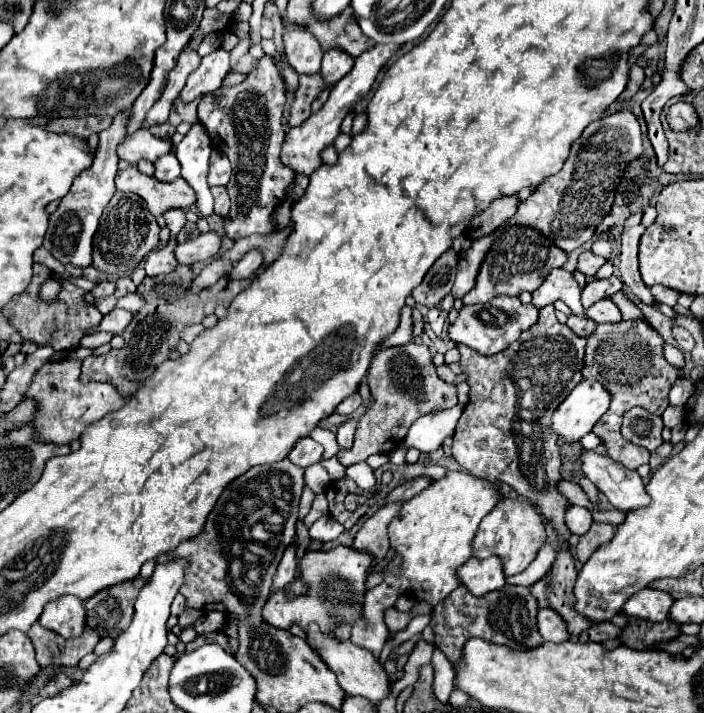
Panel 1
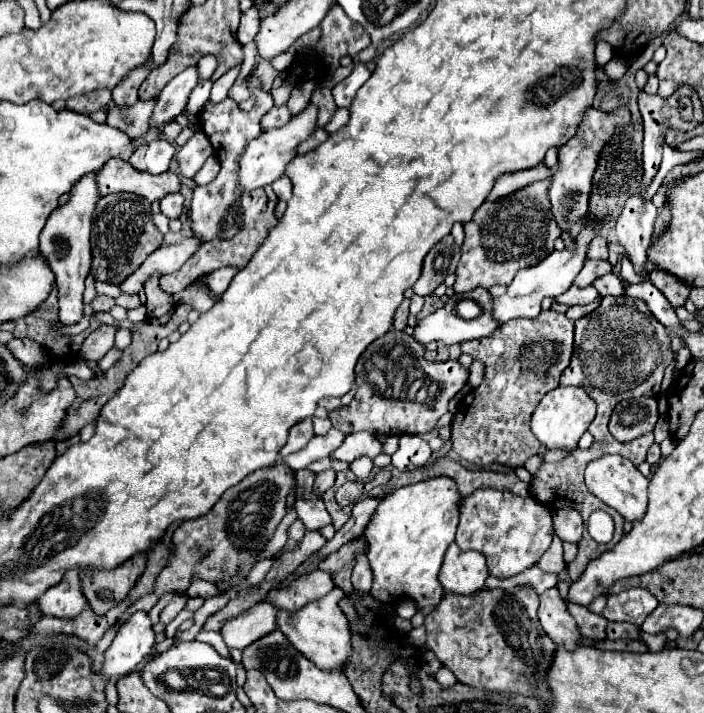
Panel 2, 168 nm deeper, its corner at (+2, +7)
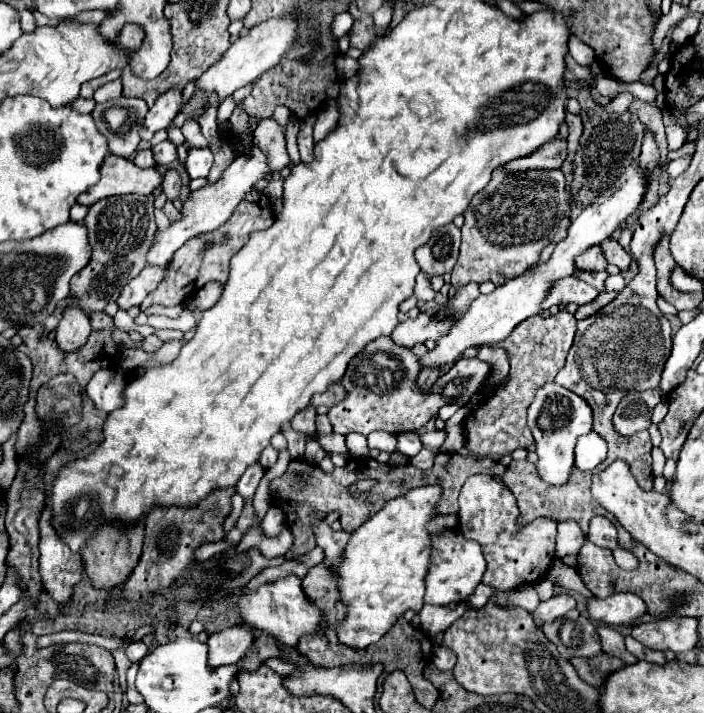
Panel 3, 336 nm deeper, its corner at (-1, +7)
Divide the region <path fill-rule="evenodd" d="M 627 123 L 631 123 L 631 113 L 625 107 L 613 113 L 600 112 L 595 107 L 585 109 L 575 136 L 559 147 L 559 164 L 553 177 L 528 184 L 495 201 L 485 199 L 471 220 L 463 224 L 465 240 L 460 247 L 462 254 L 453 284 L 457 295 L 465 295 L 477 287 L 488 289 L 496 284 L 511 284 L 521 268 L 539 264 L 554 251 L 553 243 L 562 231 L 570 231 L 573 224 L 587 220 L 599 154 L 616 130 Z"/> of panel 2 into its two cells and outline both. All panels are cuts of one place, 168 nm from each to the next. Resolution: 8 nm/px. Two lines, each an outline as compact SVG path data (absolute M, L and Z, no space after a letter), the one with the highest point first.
M595 107L587 108L575 136L559 147L559 164L553 177L550 177L552 184L548 190L548 196L552 213L562 231L570 231L573 224L587 220L589 195L599 154L602 153L611 136L615 135L616 130L625 127L627 123L631 123L631 113L625 107L618 108L613 113L600 112Z
M550 178L538 180L524 188L498 197L495 201L485 199L471 220L463 224L465 237L461 256L455 269L453 288L457 295L465 295L477 287L511 284L521 268L537 265L554 251L555 240L562 234L561 227L552 213L548 190Z

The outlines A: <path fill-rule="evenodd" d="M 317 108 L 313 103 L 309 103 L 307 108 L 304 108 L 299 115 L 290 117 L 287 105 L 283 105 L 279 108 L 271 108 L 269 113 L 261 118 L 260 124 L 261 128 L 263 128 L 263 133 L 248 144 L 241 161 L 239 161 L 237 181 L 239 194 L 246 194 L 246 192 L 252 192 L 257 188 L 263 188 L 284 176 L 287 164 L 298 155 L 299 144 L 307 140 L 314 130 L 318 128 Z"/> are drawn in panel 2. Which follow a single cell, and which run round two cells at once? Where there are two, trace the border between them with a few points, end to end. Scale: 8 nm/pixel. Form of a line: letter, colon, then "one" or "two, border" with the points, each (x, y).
A: two, border (290, 117), (281, 126), (263, 131)

